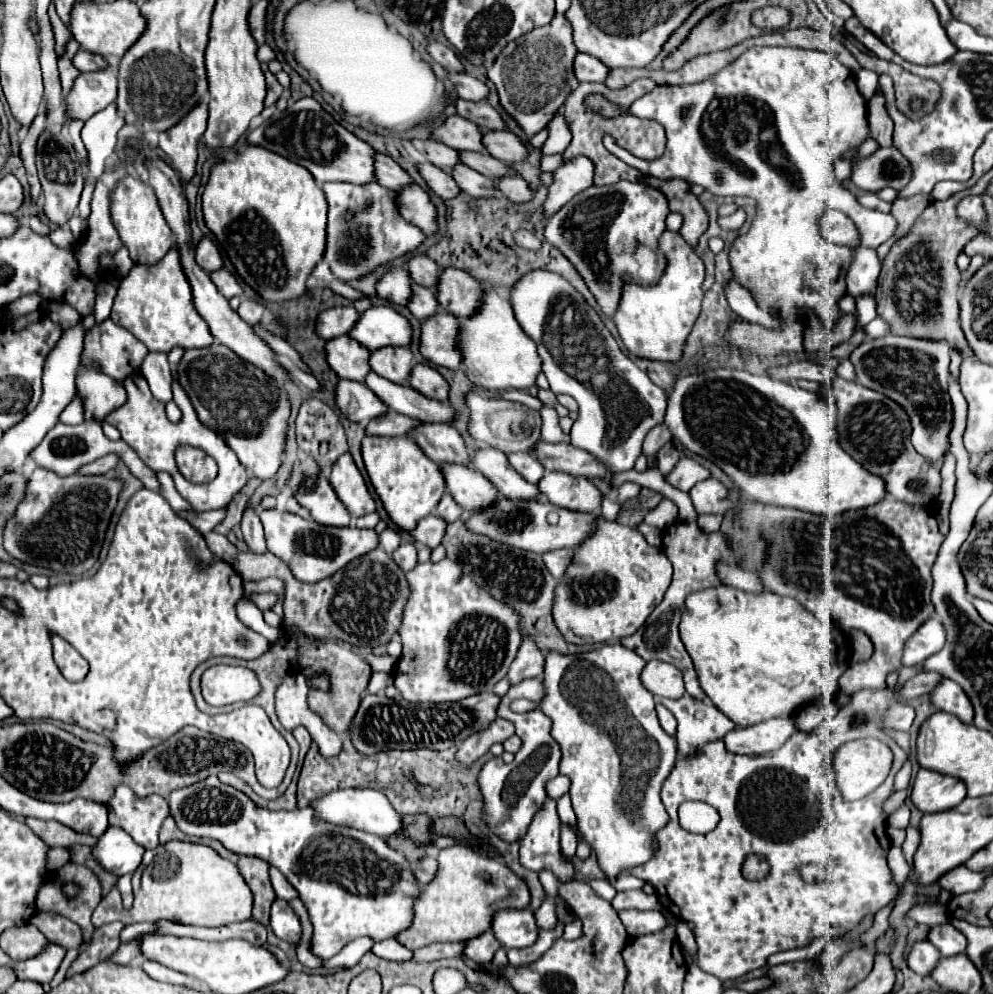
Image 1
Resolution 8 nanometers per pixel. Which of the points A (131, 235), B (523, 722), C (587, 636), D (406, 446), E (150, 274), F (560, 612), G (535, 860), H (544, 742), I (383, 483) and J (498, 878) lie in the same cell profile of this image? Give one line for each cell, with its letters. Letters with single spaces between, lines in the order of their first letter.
A
B H
C F
D I
E
G
J

